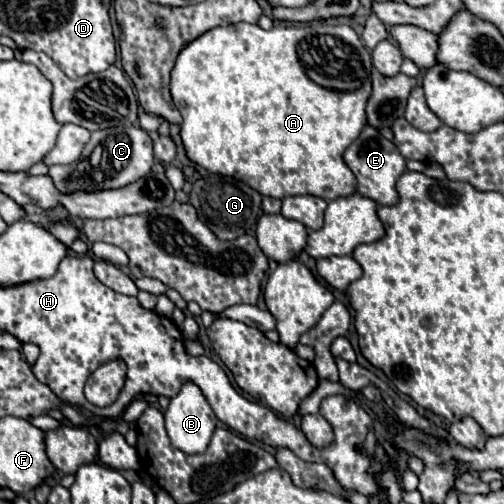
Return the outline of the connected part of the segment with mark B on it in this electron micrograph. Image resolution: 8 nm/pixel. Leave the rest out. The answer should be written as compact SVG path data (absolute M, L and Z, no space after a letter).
M186 380L182 384L180 392L174 398L170 398L170 406L164 412L164 420L166 420L166 432L168 432L170 440L172 440L172 444L178 450L186 452L186 454L200 454L200 452L204 452L208 448L208 442L210 442L212 432L214 432L216 422L218 422L218 418L214 416L210 404L206 402L202 390L190 380Z

